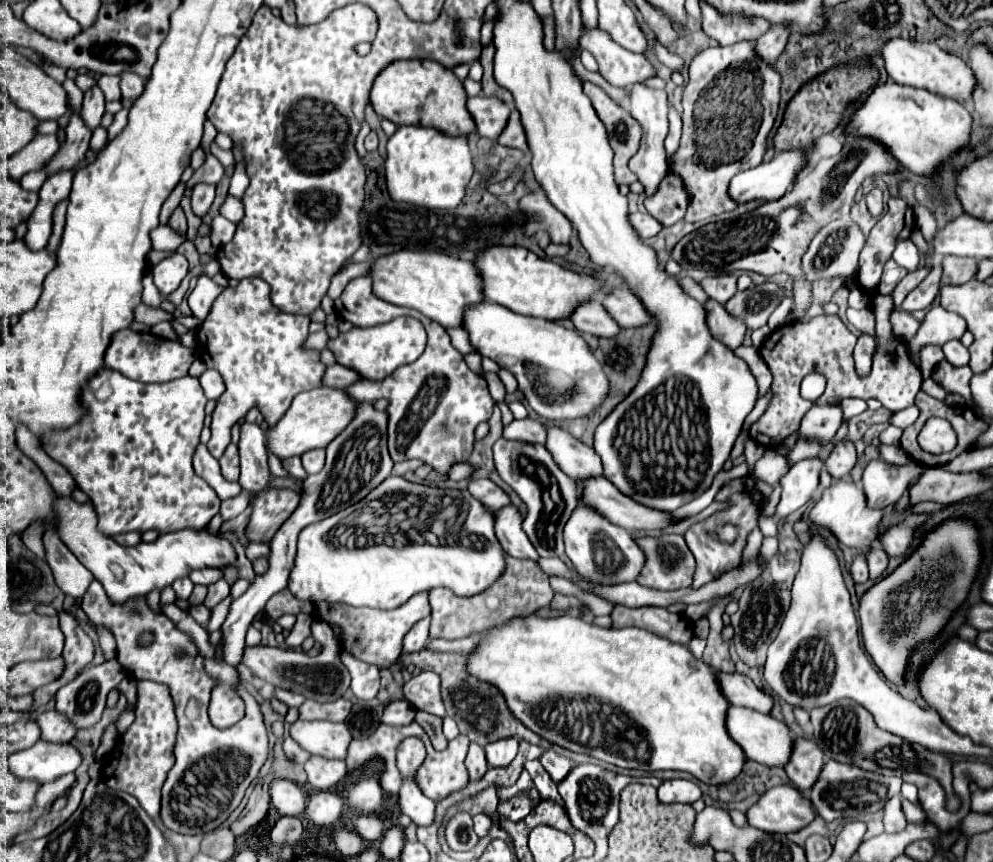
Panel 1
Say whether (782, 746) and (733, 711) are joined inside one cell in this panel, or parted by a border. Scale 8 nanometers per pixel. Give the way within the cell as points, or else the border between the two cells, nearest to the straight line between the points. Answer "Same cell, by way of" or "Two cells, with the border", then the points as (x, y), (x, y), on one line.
Same cell, by way of (757, 731)

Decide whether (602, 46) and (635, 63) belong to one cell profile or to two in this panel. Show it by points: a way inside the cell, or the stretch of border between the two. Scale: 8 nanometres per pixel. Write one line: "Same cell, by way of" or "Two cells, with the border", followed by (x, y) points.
Same cell, by way of (619, 52)

